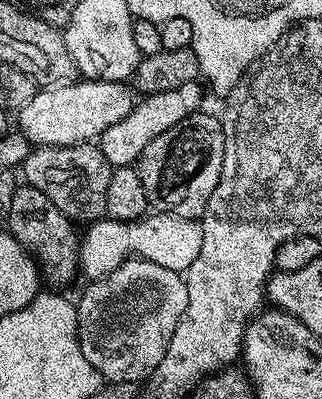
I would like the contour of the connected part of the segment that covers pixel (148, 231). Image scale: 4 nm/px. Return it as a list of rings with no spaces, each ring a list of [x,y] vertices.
[[[151,213],[142,219],[137,219],[133,223],[122,223],[110,217],[95,220],[86,228],[87,232],[82,232],[81,242],[79,245],[79,266],[82,274],[88,280],[100,279],[109,273],[113,273],[113,269],[117,269],[128,258],[129,253],[132,256],[148,259],[157,265],[165,265],[165,269],[173,269],[180,273],[186,273],[189,265],[193,265],[193,261],[197,257],[197,253],[201,253],[201,241],[203,240],[203,224],[199,219],[186,219],[185,217],[177,217],[176,215],[164,215],[162,213]]]

